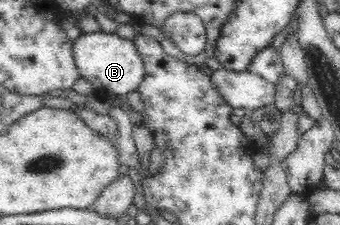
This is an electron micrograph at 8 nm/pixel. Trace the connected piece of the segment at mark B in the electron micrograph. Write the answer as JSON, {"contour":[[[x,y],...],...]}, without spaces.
{"contour":[[[105,31],[83,33],[73,40],[73,59],[80,76],[93,86],[93,92],[99,98],[125,97],[129,92],[137,91],[145,76],[145,65],[137,51],[135,43],[122,38],[117,33]]]}

